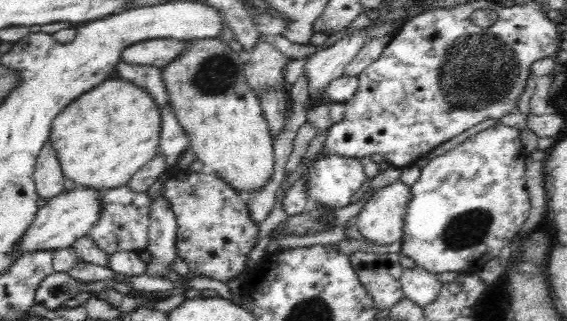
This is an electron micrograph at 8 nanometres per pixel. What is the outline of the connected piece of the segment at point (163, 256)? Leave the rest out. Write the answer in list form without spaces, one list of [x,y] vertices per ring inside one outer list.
[[[159,196],[150,207],[151,227],[148,243],[143,251],[149,252],[145,274],[159,279],[167,278],[178,258],[176,250],[178,225],[169,202]]]

